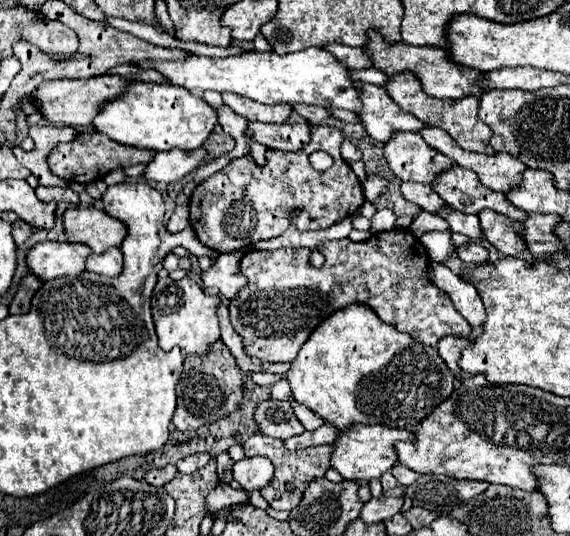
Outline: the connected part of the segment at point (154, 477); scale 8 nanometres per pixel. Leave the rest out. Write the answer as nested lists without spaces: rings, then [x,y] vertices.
[[[175,466],[155,468],[155,470],[149,470],[149,472],[145,474],[145,482],[153,484],[153,486],[165,486],[175,474],[177,474],[177,468],[175,468]]]

